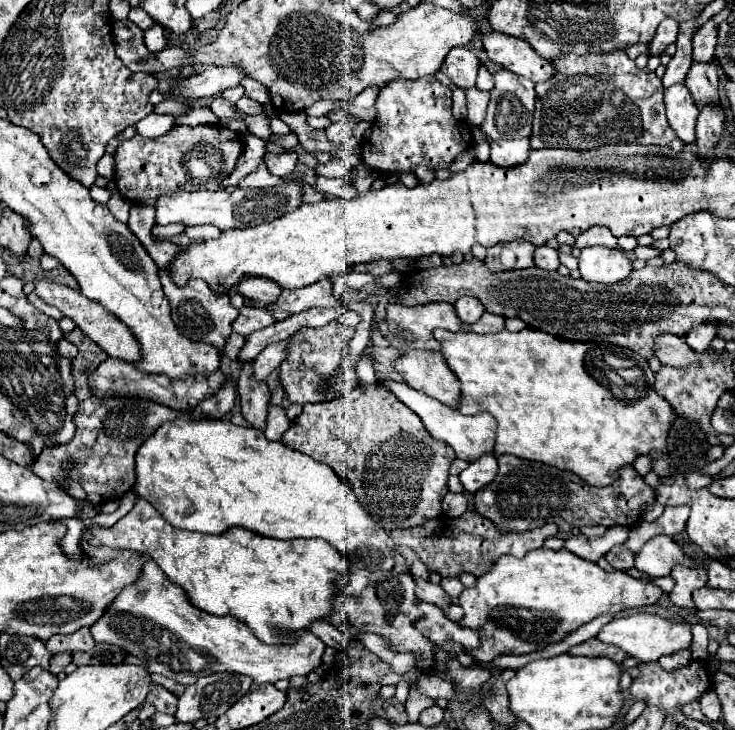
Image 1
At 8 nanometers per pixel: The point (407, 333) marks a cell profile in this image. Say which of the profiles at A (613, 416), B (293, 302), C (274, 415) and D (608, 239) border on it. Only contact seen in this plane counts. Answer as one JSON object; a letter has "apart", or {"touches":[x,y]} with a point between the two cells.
{"A":{"touches":[445,329]},"B":"apart","C":"apart","D":"apart"}

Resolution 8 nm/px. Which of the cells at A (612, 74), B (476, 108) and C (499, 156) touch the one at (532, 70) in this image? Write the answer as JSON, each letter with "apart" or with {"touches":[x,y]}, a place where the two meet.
{"A":{"touches":[552,77]},"B":"apart","C":"apart"}

